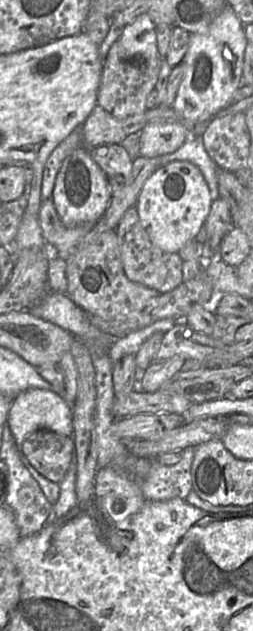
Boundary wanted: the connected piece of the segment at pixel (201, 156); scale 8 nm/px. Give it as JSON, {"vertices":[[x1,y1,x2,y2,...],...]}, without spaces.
{"vertices":[[201,136,188,138,175,152,163,156,157,156,159,168,173,161,188,161,196,165,207,182,211,199,214,201,220,197,218,190,218,172,220,168,207,153]]}

